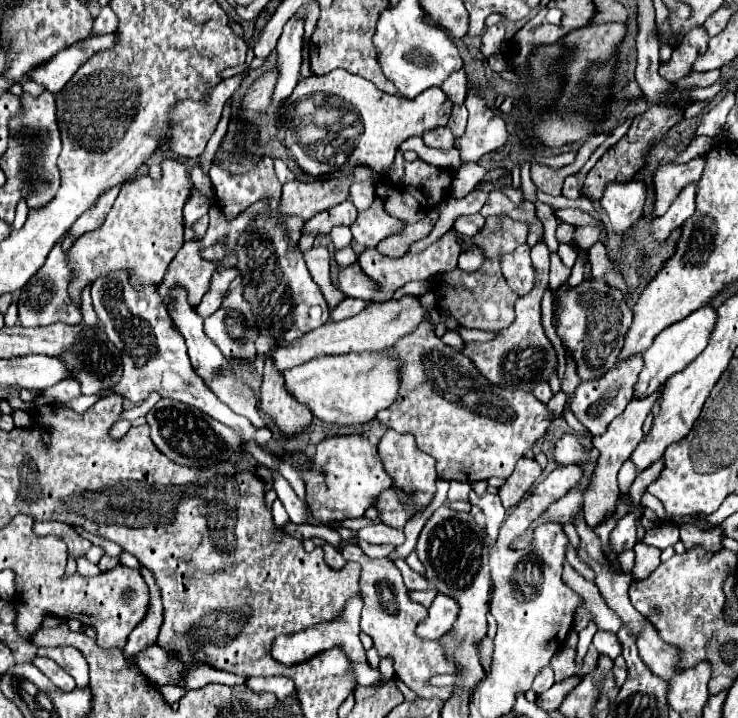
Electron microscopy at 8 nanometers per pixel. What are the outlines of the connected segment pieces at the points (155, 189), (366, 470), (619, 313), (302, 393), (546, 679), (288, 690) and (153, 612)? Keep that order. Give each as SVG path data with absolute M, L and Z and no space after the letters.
M178 160L162 162L162 178L132 178L126 182L106 216L106 222L82 234L68 254L68 262L72 266L72 284L70 296L76 304L80 304L82 286L94 282L96 276L106 274L108 270L124 268L132 274L132 284L136 282L152 282L160 284L172 258L184 244L184 222L182 208L190 198L192 182L188 178L188 168Z
M332 436L318 442L316 452L310 456L310 466L302 468L300 476L306 484L308 508L322 524L362 518L372 498L388 490L388 474L384 474L376 448L366 436Z
M584 280L574 290L568 290L568 286L562 284L556 302L560 302L556 334L572 352L580 380L586 382L588 378L600 378L600 374L614 368L616 354L620 354L620 346L624 344L624 330L632 324L632 310L628 308L624 294L608 284Z
M349 352L342 356L314 358L302 366L284 370L284 384L288 394L304 404L318 420L332 424L364 424L376 416L376 412L388 408L394 402L400 378L396 378L396 358L388 358L384 352Z
M544 666L544 668L536 674L534 684L532 684L532 690L534 690L536 694L540 694L540 692L546 692L552 684L554 684L554 672L552 672L550 666Z
M270 676L270 678L248 678L246 682L248 688L256 690L256 692L272 692L278 698L286 698L286 696L296 696L296 688L294 682L290 678L284 676Z
M140 566L140 574L148 586L150 602L144 620L130 632L128 644L124 648L124 656L130 666L136 666L136 656L156 642L156 634L160 632L162 626L162 600L154 574L144 566Z

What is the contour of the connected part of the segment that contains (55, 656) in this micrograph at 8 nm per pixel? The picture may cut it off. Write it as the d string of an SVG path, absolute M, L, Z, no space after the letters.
M70 646L68 648L38 648L38 654L48 656L54 662L58 662L76 680L78 688L88 686L90 678L84 678L84 676L88 676L88 664L76 648L70 648Z

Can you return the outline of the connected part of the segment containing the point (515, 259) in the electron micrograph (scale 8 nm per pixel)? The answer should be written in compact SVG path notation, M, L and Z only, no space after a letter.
M522 244L518 250L504 254L504 278L518 296L524 296L528 290L532 290L534 268L530 260L530 246Z

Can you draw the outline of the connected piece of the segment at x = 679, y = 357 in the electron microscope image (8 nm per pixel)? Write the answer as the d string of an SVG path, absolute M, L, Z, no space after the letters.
M702 306L696 312L692 312L688 318L668 326L666 330L662 330L656 340L652 342L652 346L648 350L644 350L642 360L644 360L644 368L638 374L638 382L634 386L634 394L632 398L646 398L652 392L656 392L672 374L684 370L698 354L700 350L706 348L708 344L708 334L712 332L712 326L716 322L716 312L710 306Z

